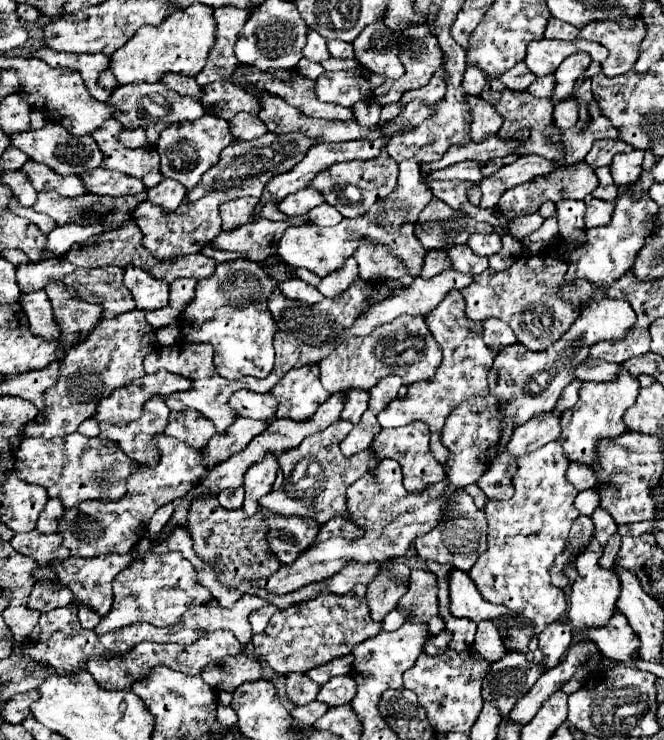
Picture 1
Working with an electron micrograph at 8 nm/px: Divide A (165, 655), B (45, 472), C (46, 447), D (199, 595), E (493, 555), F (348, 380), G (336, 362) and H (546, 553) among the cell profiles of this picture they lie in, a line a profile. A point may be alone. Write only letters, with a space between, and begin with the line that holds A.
A
B C
D
E H
F G

